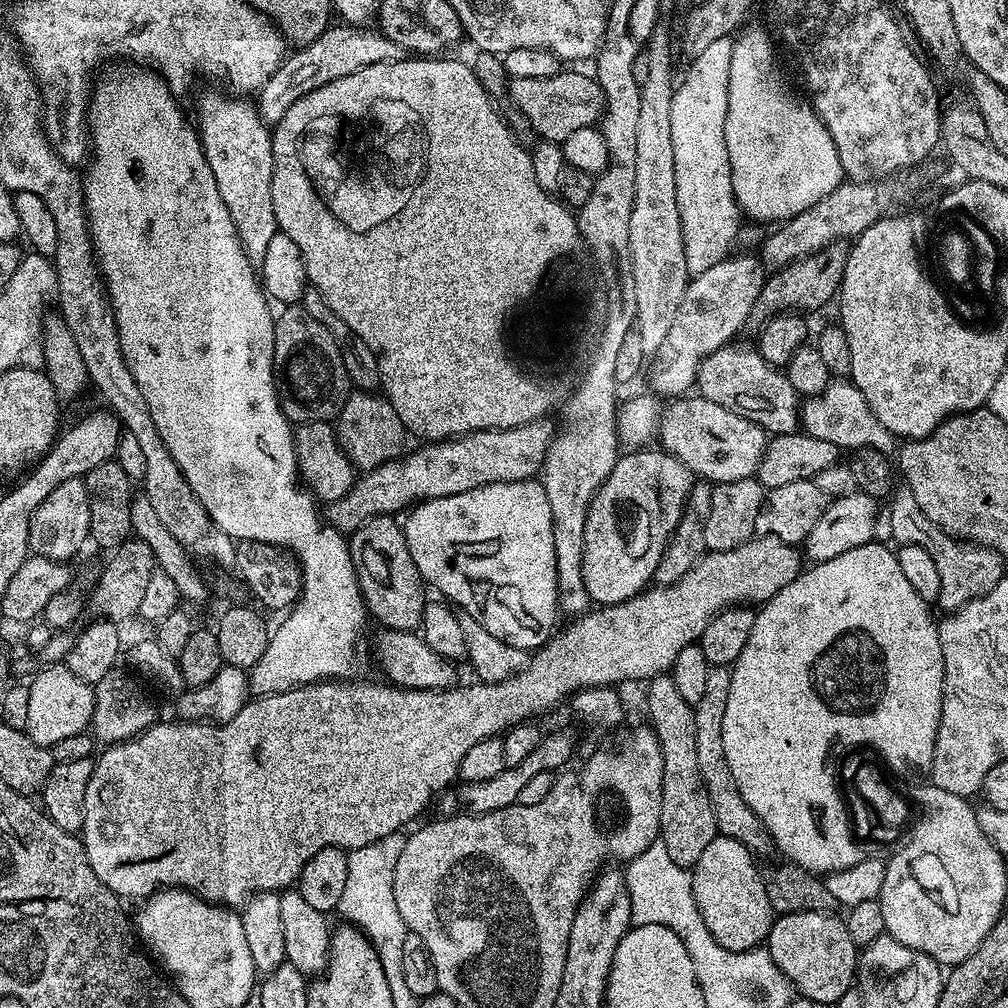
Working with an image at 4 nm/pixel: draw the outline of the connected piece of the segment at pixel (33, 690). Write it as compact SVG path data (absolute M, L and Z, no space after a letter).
M67 663L50 664L39 670L41 672L37 671L28 684L30 707L24 731L38 746L51 749L58 742L62 742L62 738L71 738L73 734L89 731L96 693L93 685L82 682L75 667Z

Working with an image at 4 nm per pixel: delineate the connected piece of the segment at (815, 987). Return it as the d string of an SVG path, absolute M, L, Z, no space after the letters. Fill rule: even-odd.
M799 912L798 914L777 915L772 921L772 929L768 931L766 950L770 958L782 970L782 974L799 995L810 998L814 1002L826 1002L835 1006L842 994L853 991L854 981L858 976L858 949L850 938L850 930L846 930L844 920L836 914L827 912Z

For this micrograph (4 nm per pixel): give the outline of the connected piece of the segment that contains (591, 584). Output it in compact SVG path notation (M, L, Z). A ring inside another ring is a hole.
M632 450L627 454L621 455L616 461L616 465L606 478L606 482L602 482L602 486L594 494L594 498L588 507L586 514L586 538L584 539L584 553L582 554L582 582L586 582L586 590L588 591L589 601L593 605L603 606L605 604L621 604L630 598L634 598L638 593L644 591L653 583L656 571L658 570L658 562L664 553L666 538L676 531L678 522L684 513L684 503L688 501L688 491L692 488L694 477L692 471L679 460L677 456L671 452L663 450L655 450L656 452L648 452L652 450Z

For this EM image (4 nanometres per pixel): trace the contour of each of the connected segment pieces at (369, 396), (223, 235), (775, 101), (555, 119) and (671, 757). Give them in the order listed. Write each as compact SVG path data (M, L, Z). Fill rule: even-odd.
M353 391L336 417L334 427L340 449L348 455L348 460L357 470L376 468L388 460L398 460L405 455L406 429L402 418L398 418L398 410L394 410L390 401L375 391Z
M132 66L136 68L128 68L121 76L108 76L100 85L95 85L94 91L91 93L88 102L88 131L90 133L90 163L87 165L88 173L83 173L82 183L84 185L84 209L88 212L88 232L92 235L92 251L96 253L96 263L99 267L101 277L104 281L104 291L108 294L108 302L112 305L112 314L114 316L114 322L116 323L116 330L118 332L118 338L120 339L120 346L122 348L122 354L126 358L126 366L130 370L130 374L134 374L134 382L138 382L138 390L142 390L142 398L146 398L146 406L150 406L150 418L154 418L154 426L158 428L158 434L162 438L162 442L166 444L166 450L170 450L170 454L174 458L174 462L178 462L178 470L186 478L186 482L190 486L190 490L198 498L198 502L202 502L202 506L206 510L206 514L210 514L210 518L218 526L218 530L222 530L226 535L231 536L233 541L239 542L242 540L257 540L262 543L270 543L278 548L285 549L289 553L294 554L296 560L299 563L301 574L301 590L299 599L292 604L290 611L285 615L284 621L280 625L275 625L274 631L269 635L268 645L266 650L262 654L262 658L254 665L248 672L248 690L253 697L259 698L262 696L276 696L280 692L289 692L294 686L301 684L318 684L325 680L338 680L341 682L347 681L349 678L356 678L360 671L364 668L364 663L370 660L370 648L364 645L364 631L367 630L368 624L370 625L370 613L366 605L364 605L364 599L360 593L360 587L357 584L356 571L354 570L354 562L352 561L352 550L349 541L346 539L345 533L339 532L336 528L331 526L325 526L322 523L322 512L318 507L317 501L314 499L311 492L307 487L301 486L298 483L298 473L296 471L296 451L294 450L294 442L292 441L292 434L294 431L293 425L284 417L284 411L280 409L280 399L276 397L276 378L272 375L272 359L274 358L274 330L276 329L276 321L274 319L274 312L268 309L270 305L269 297L266 295L259 279L257 271L253 268L252 263L246 258L246 254L242 250L242 246L238 242L238 234L234 230L234 224L230 222L230 214L226 211L226 206L222 202L222 194L218 194L218 182L214 182L214 170L210 170L210 166L206 162L206 154L202 150L200 145L200 138L195 127L192 128L188 125L188 120L184 117L182 109L176 105L177 97L174 95L168 83L164 81L163 77L158 75L155 71L149 70L144 66ZM300 628L309 628L312 632L317 632L320 635L320 644L324 648L328 648L328 661L325 662L324 668L312 669L310 661L304 657L304 648L300 645Z
M747 28L735 37L730 56L730 94L726 110L726 154L730 158L730 182L734 186L736 204L749 221L783 222L802 214L802 210L810 210L814 202L822 202L826 194L845 183L846 177L834 138L830 138L830 130L826 130L811 103L803 95L792 96L791 86L784 81L776 65L773 37L768 37L760 28Z
M562 70L550 78L511 77L508 93L512 95L511 107L530 120L537 137L563 142L574 134L574 130L591 128L604 119L604 95L602 86L591 75L584 72Z
M671 675L653 676L647 681L648 716L650 727L658 738L658 746L662 750L662 814L660 815L660 841L666 846L666 854L670 854L672 863L680 868L691 869L702 858L706 846L714 842L718 835L714 822L714 806L710 806L710 798L706 794L706 786L702 782L702 770L698 770L698 741L694 735L694 708L678 694L678 686L674 686Z

